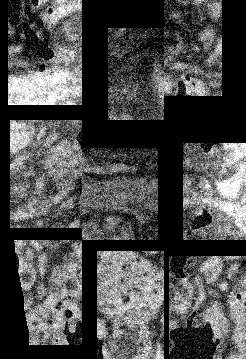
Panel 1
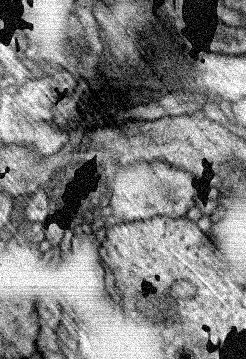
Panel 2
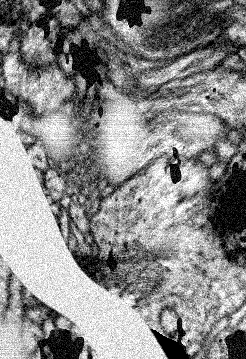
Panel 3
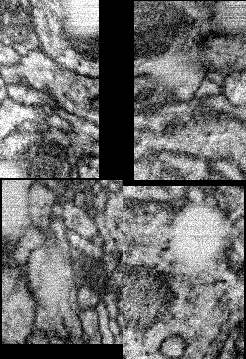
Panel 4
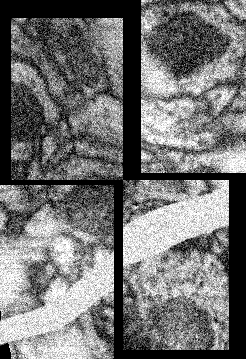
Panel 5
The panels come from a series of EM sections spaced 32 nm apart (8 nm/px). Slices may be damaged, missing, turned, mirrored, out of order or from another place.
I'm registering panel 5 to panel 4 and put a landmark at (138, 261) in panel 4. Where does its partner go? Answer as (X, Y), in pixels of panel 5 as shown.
(179, 298)

